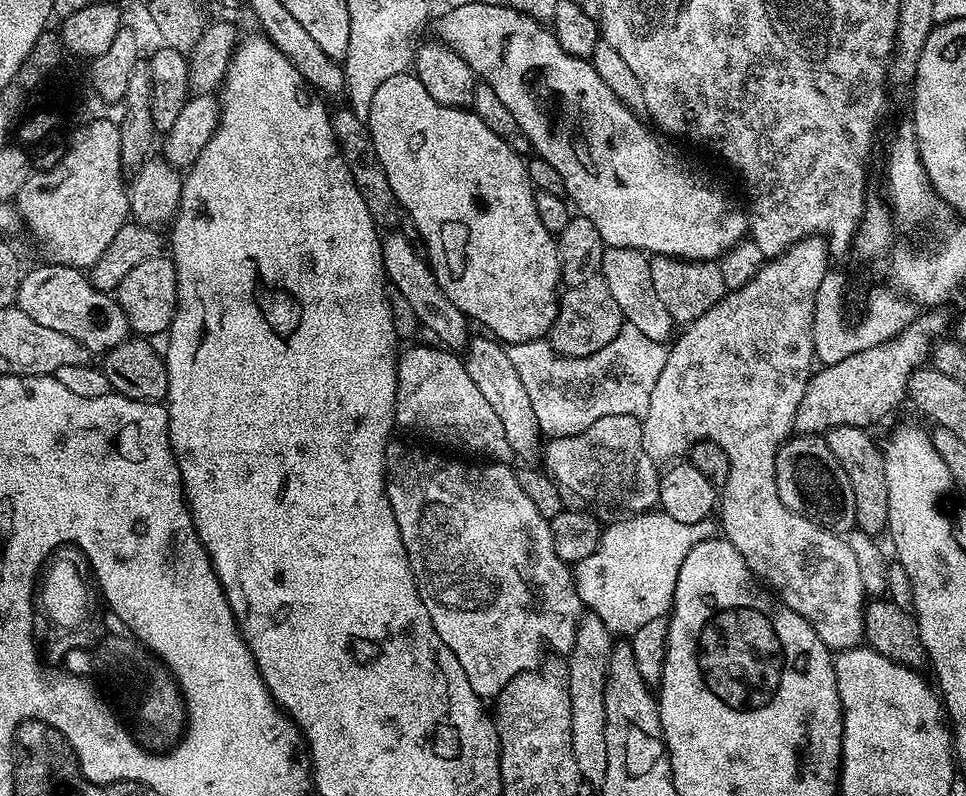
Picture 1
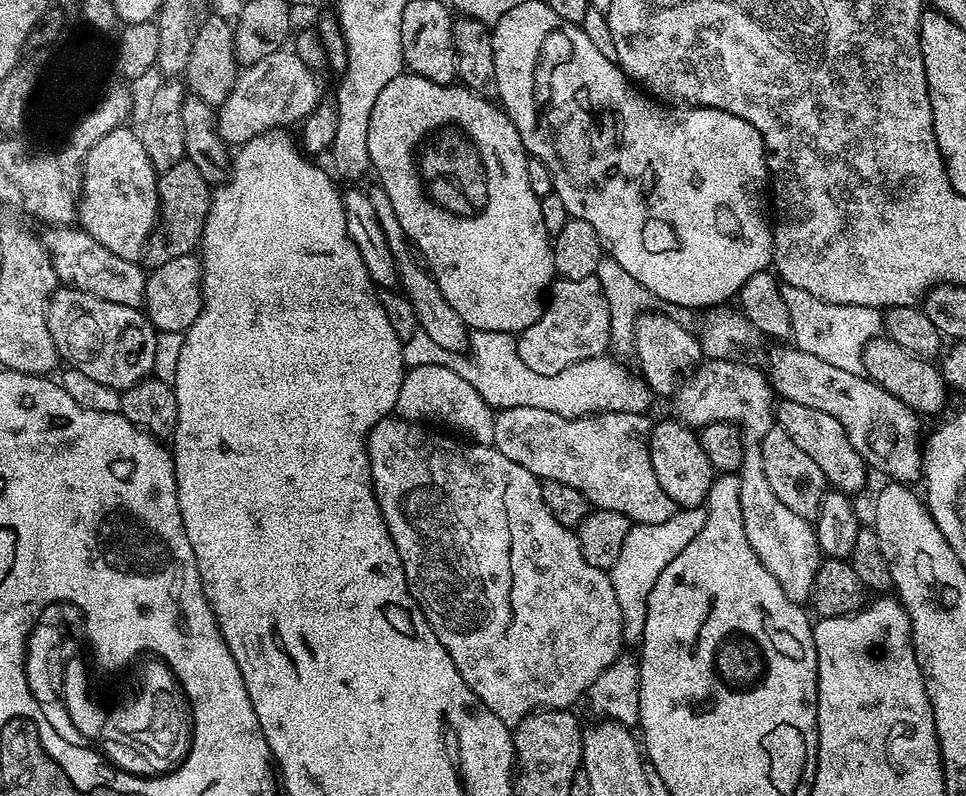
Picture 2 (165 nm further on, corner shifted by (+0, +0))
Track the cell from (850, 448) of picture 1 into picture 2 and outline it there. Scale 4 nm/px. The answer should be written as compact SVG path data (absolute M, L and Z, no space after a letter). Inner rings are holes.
M780 400L774 408L774 424L775 427L786 430L790 439L812 461L818 462L818 470L822 470L822 474L835 491L853 494L852 492L863 490L870 469L858 454L858 450L850 446L850 438L846 438L846 430L842 430L838 418L830 418L830 414L825 414L822 410L810 410L810 406L801 406L798 402Z

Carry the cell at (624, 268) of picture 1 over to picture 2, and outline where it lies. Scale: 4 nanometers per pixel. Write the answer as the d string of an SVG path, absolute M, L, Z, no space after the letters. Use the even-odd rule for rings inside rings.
M645 310L641 312L640 317L636 320L636 325L632 331L634 338L634 360L640 363L638 367L639 375L648 384L649 390L657 397L671 397L675 393L678 385L685 379L686 374L691 373L693 369L701 363L702 353L700 350L699 339L691 332L691 327L679 324L675 315L664 312L652 312Z

